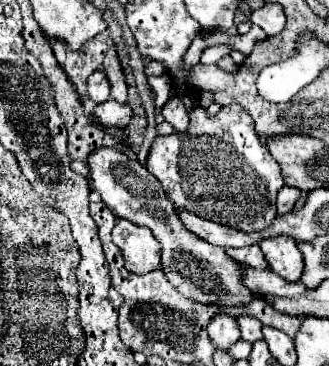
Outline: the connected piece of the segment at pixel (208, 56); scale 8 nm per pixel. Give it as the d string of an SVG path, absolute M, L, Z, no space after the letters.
M212 46L212 48L206 48L202 52L202 58L200 58L200 64L216 64L222 56L230 54L230 48L228 46Z

